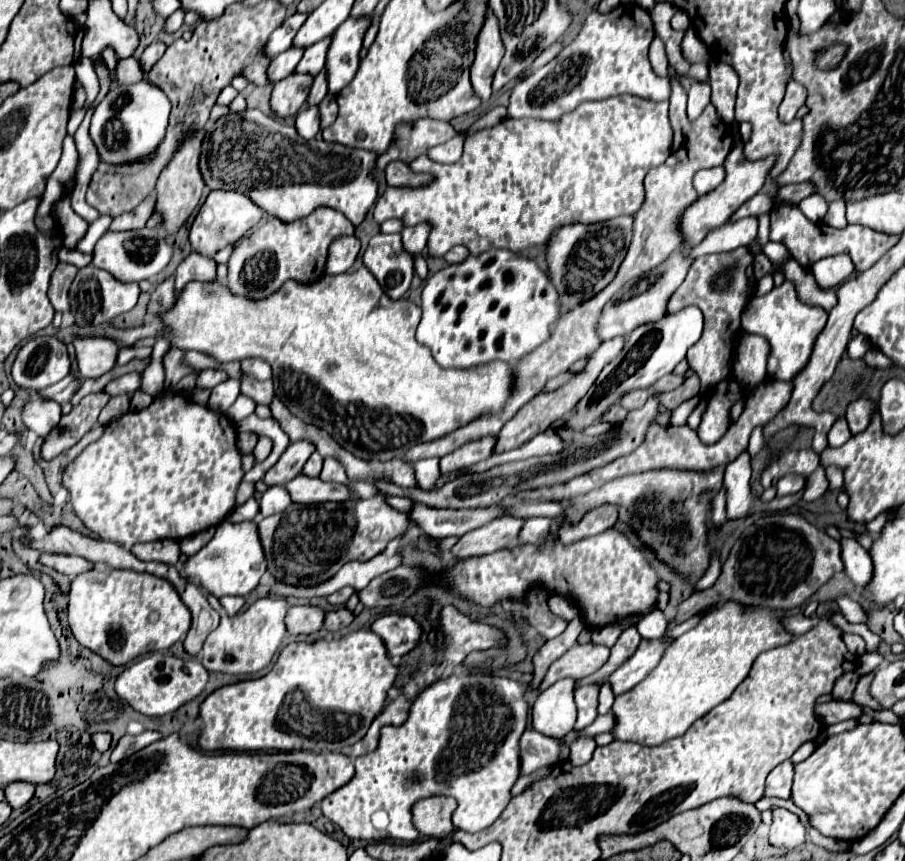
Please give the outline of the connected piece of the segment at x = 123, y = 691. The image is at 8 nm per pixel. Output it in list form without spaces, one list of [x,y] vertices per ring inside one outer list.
[[[151,653],[141,661],[129,665],[115,681],[117,695],[127,701],[135,711],[149,717],[163,717],[177,711],[181,705],[195,699],[207,685],[209,673],[201,663],[183,661],[163,653]]]

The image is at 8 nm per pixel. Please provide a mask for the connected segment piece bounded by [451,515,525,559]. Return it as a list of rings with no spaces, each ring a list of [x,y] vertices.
[[[503,515],[493,521],[489,521],[483,527],[477,527],[469,533],[465,533],[451,549],[453,557],[467,559],[467,557],[481,557],[495,553],[499,549],[505,549],[507,543],[515,541],[521,525],[525,521],[513,515]]]

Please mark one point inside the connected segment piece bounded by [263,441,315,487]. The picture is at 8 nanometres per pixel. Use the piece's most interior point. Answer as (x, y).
(290, 464)

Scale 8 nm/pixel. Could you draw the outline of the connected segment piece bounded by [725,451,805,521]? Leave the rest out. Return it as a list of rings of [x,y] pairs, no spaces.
[[[743,451],[739,457],[735,457],[727,469],[725,469],[725,491],[727,491],[727,519],[739,521],[747,519],[755,513],[771,513],[788,509],[795,505],[803,496],[805,487],[795,495],[763,503],[751,493],[749,479],[751,479],[751,457],[747,451]]]

